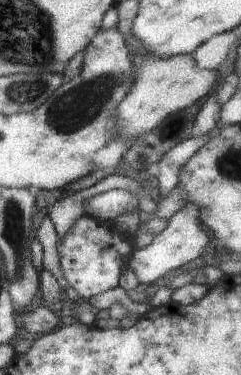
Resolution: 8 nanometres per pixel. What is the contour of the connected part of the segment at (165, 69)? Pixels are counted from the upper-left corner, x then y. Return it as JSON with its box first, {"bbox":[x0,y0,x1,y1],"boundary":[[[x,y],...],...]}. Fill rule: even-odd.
{"bbox":[117,54,218,135],"boundary":[[[134,54],[136,81],[129,94],[117,107],[117,124],[121,135],[149,133],[167,117],[195,104],[197,100],[209,96],[217,86],[218,71],[200,69],[190,54],[169,55],[165,58],[144,59]]]}

